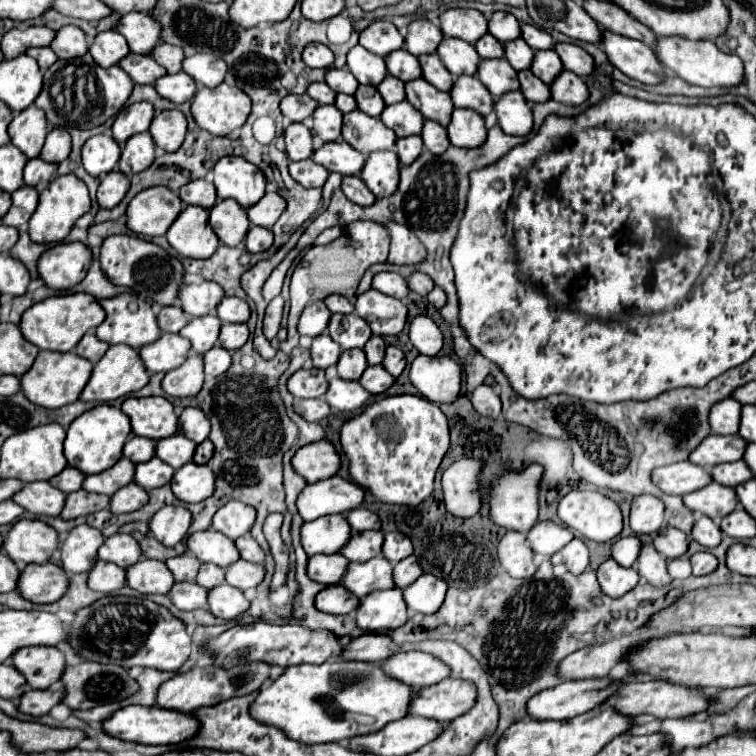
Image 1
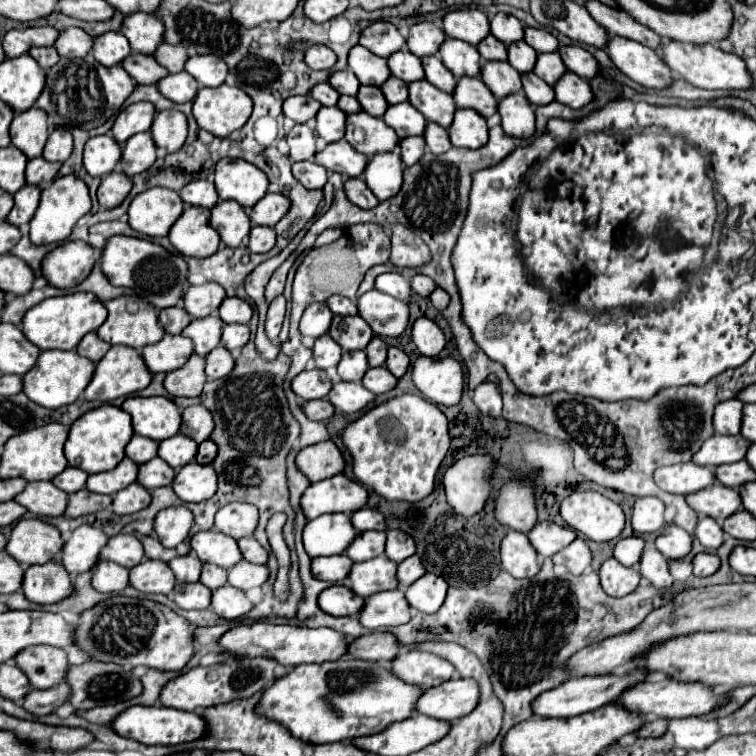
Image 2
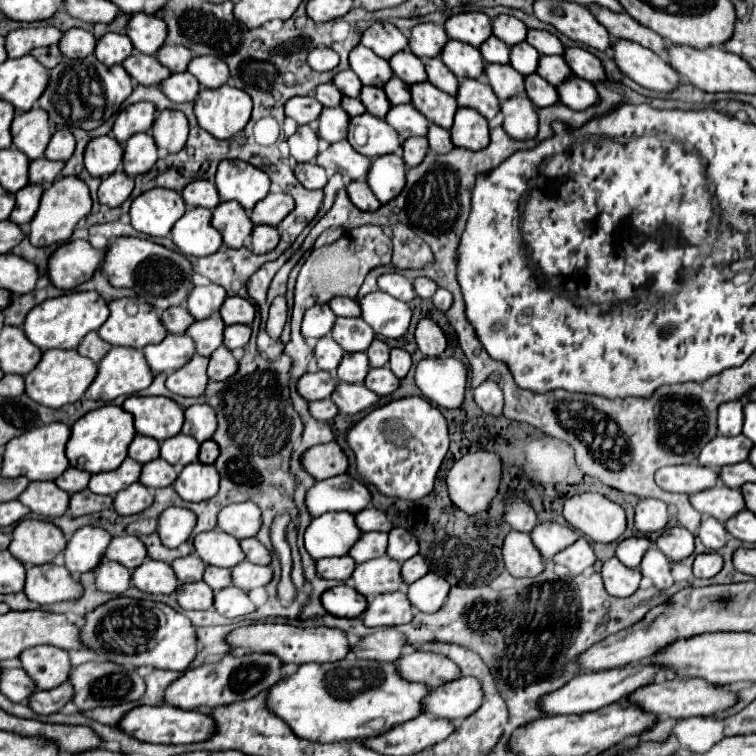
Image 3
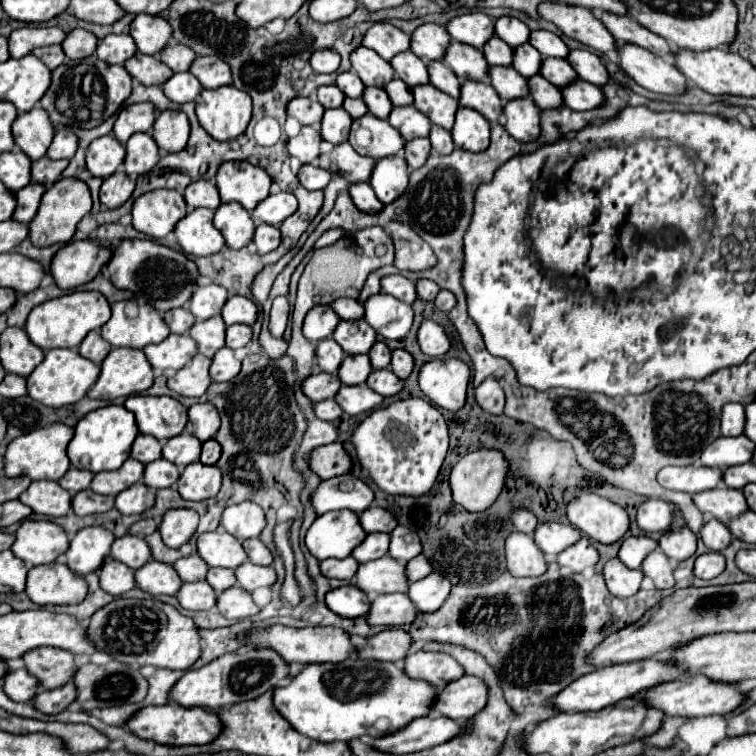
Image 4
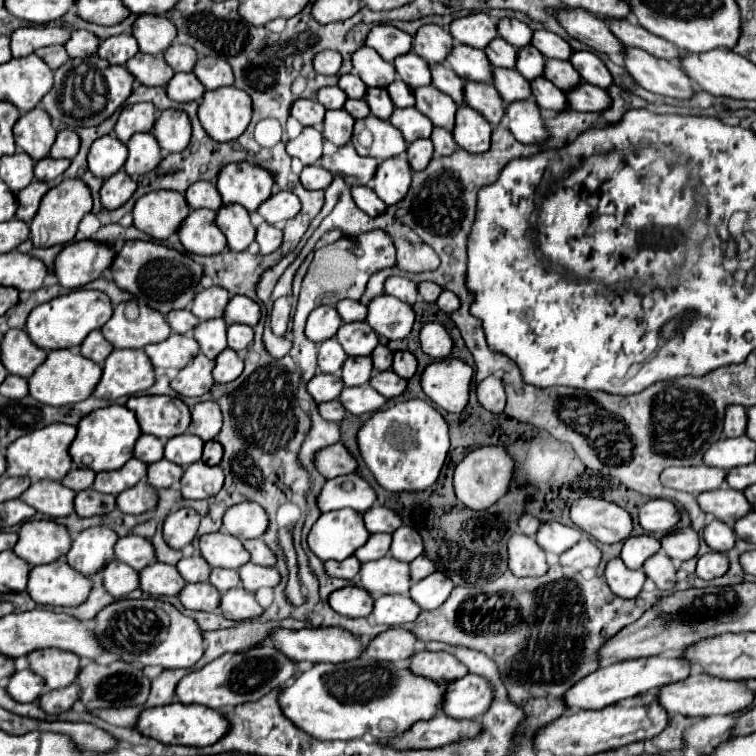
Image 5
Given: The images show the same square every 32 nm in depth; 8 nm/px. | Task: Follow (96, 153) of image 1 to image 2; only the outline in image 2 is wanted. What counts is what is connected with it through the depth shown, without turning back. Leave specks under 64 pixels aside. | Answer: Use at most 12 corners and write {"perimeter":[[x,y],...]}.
{"perimeter":[[94,136],[84,146],[90,176],[114,172],[122,150],[112,136]]}

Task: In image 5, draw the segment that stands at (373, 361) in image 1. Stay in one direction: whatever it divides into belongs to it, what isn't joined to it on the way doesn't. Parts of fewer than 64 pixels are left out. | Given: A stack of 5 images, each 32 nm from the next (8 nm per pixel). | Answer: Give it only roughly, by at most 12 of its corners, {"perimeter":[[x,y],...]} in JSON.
{"perimeter":[[384,344],[372,354],[374,370],[392,368],[394,352]]}

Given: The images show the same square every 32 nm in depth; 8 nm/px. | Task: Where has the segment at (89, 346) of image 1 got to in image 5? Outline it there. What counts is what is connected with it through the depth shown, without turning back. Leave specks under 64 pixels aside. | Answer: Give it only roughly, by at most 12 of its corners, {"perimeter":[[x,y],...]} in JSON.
{"perimeter":[[100,330],[86,336],[82,356],[104,364],[114,346]]}

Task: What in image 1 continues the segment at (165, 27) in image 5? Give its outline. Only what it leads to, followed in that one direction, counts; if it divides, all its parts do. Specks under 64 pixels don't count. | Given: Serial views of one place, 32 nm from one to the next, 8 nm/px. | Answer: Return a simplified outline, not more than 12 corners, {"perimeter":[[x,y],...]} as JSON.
{"perimeter":[[146,12],[120,18],[134,54],[150,54],[162,26]]}

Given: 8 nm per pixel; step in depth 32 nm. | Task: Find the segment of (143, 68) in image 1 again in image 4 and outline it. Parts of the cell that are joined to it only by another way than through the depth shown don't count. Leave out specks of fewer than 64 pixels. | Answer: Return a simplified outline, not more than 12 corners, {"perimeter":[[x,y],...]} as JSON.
{"perimeter":[[136,52],[124,68],[146,86],[174,74],[158,56]]}

